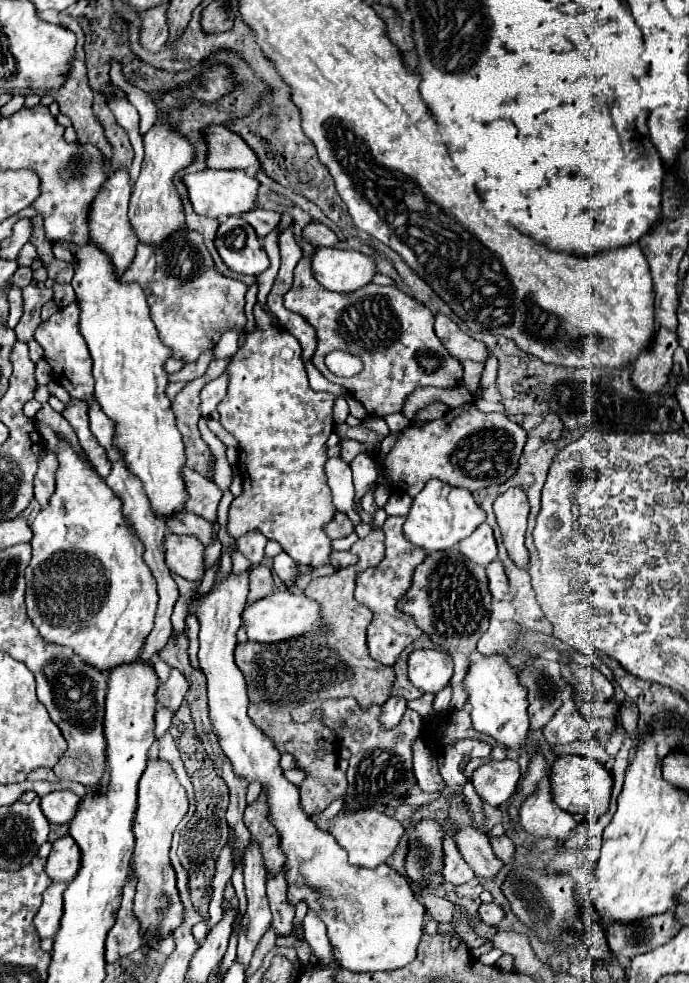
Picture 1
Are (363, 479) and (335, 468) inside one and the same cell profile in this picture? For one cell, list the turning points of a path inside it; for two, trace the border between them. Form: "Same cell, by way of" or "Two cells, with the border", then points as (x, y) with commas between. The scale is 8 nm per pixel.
Two cells, with the border (350, 464), (353, 473), (354, 489), (356, 490), (356, 493), (354, 495), (354, 511), (358, 512)

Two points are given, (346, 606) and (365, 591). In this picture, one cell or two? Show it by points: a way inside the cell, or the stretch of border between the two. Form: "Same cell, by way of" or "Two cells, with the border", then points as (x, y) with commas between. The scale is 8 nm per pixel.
Two cells, with the border (376, 566), (357, 574), (354, 591), (355, 600), (360, 605), (365, 605), (365, 608), (372, 612), (371, 622)

